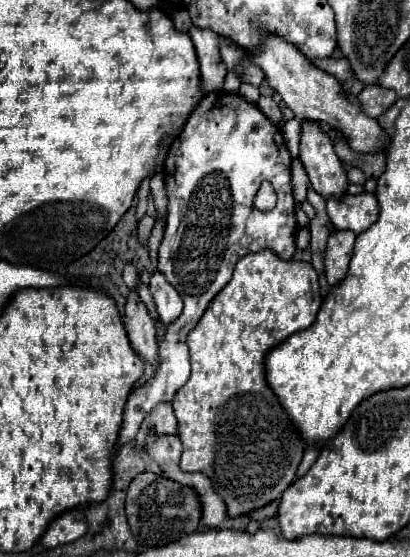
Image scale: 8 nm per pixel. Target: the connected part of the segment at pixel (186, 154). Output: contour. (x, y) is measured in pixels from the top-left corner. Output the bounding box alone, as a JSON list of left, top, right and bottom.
[120,91,298,445]

